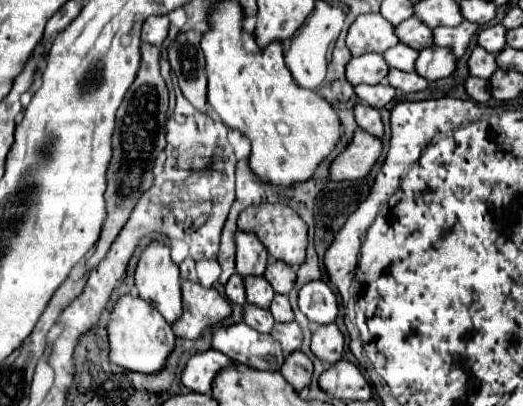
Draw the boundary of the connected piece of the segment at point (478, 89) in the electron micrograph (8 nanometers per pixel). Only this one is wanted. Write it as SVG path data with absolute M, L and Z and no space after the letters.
M468 77L464 81L464 89L468 93L470 99L478 101L478 103L488 103L492 97L490 97L490 85L488 85L488 79L476 79L476 77Z

